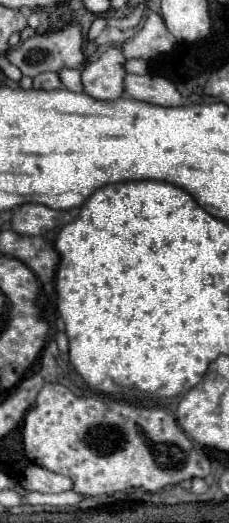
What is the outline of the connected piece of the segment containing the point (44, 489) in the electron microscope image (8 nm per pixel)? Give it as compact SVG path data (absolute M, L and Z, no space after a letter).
M29 465L25 469L23 487L27 491L39 491L39 493L61 493L61 491L69 491L73 487L73 481L69 477L57 475L45 467Z

